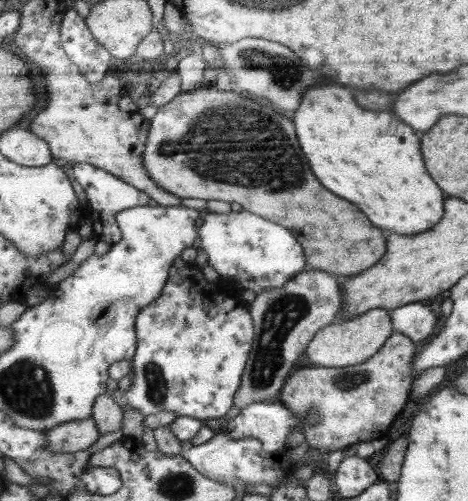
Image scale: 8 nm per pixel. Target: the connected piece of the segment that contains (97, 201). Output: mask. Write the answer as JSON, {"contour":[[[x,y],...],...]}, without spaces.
{"contour":[[[73,163],[72,174],[78,184],[82,185],[84,192],[88,198],[90,208],[92,208],[93,218],[93,234],[97,240],[104,240],[110,245],[116,244],[121,239],[121,230],[116,222],[118,212],[135,207],[148,205],[151,202],[150,196],[145,192],[134,188],[131,184],[119,180],[114,175],[93,167],[88,163]]]}

